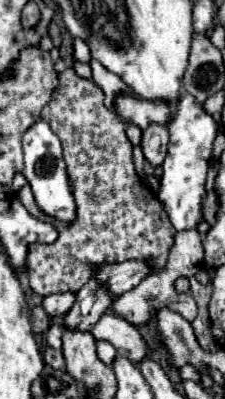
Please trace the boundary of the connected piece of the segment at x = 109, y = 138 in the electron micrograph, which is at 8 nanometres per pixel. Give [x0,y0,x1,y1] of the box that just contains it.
[17,68,175,298]

